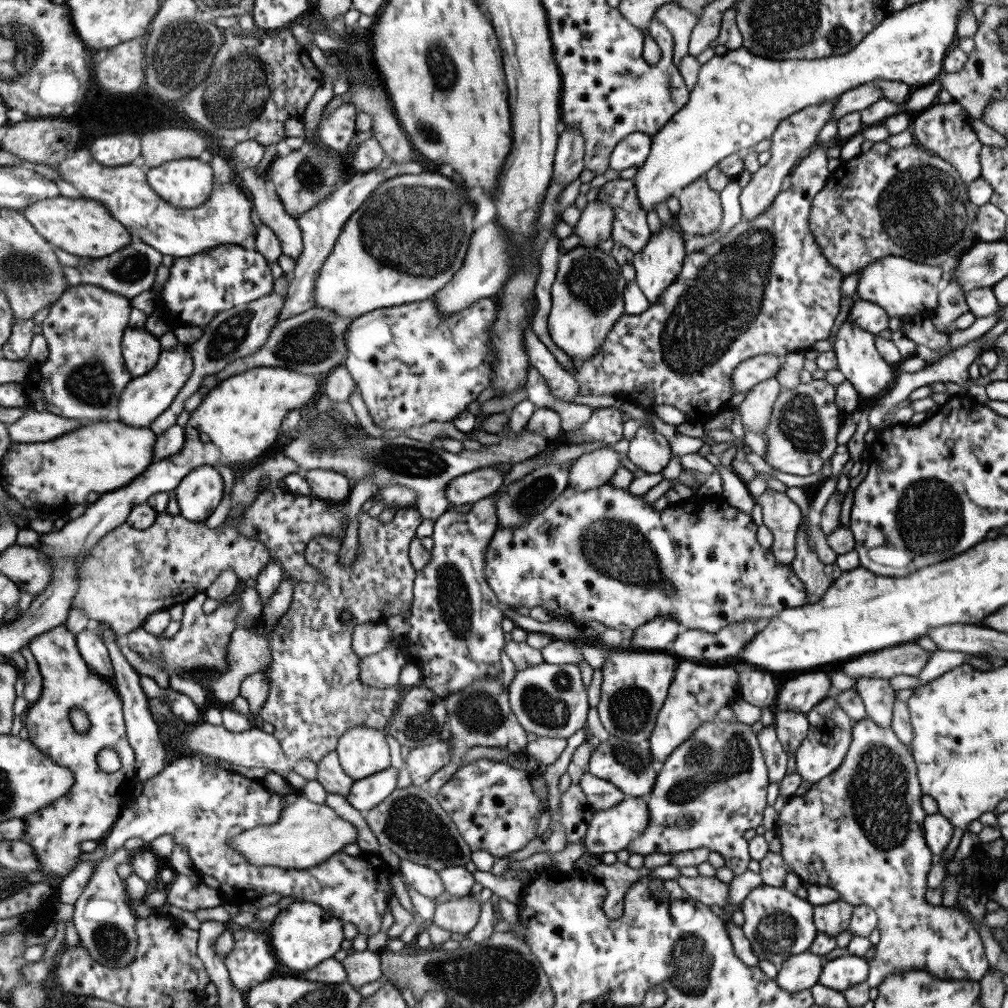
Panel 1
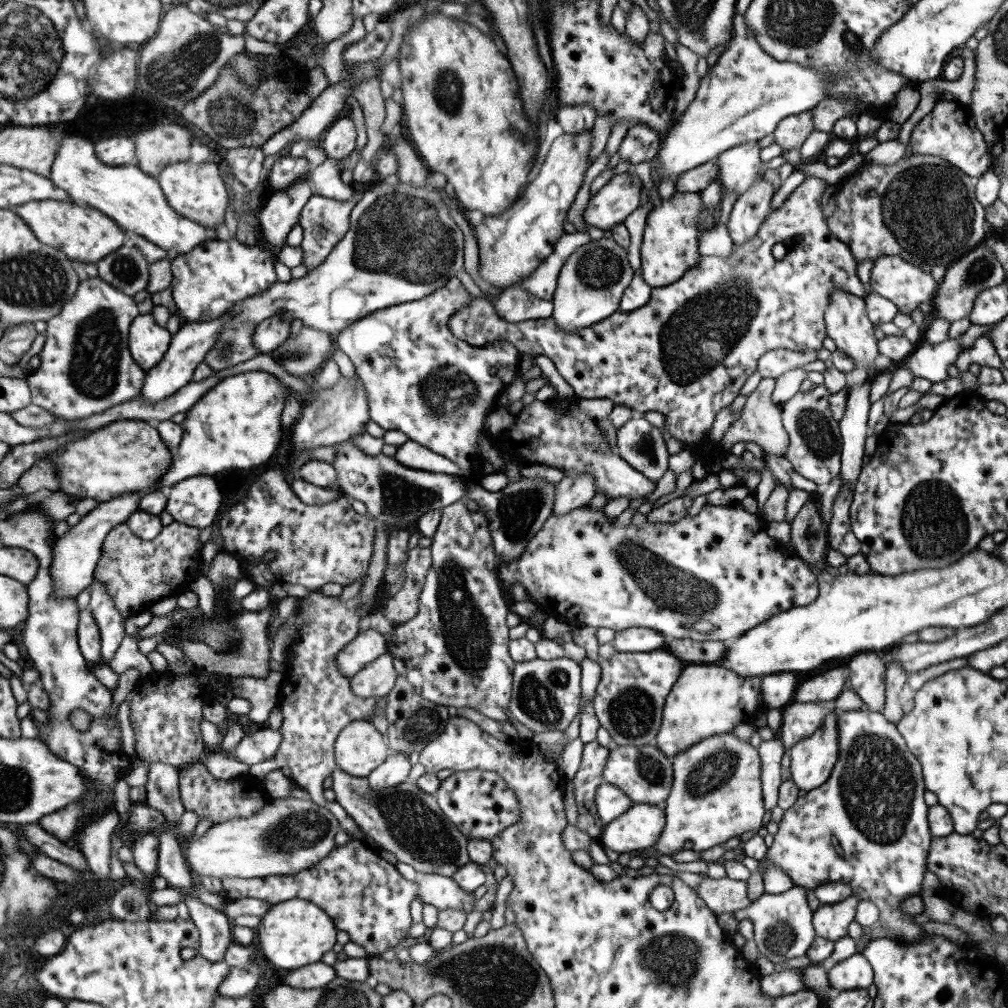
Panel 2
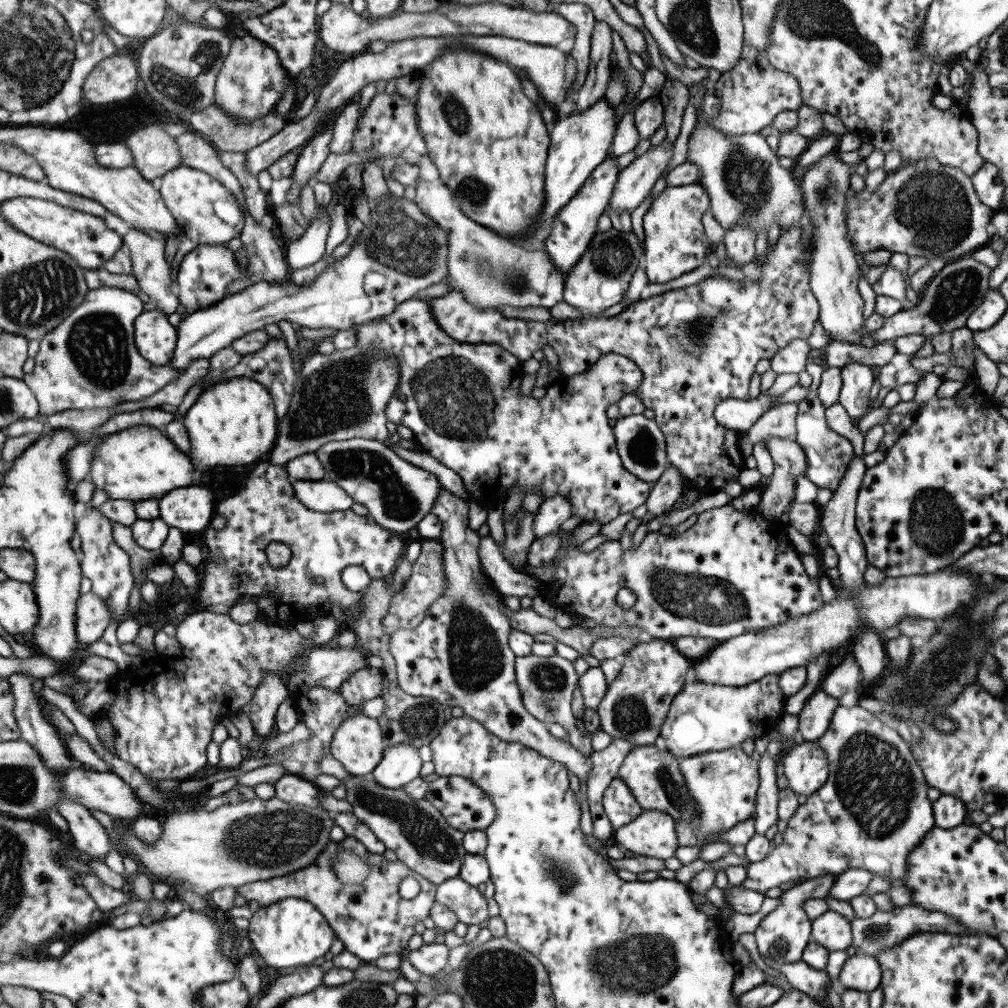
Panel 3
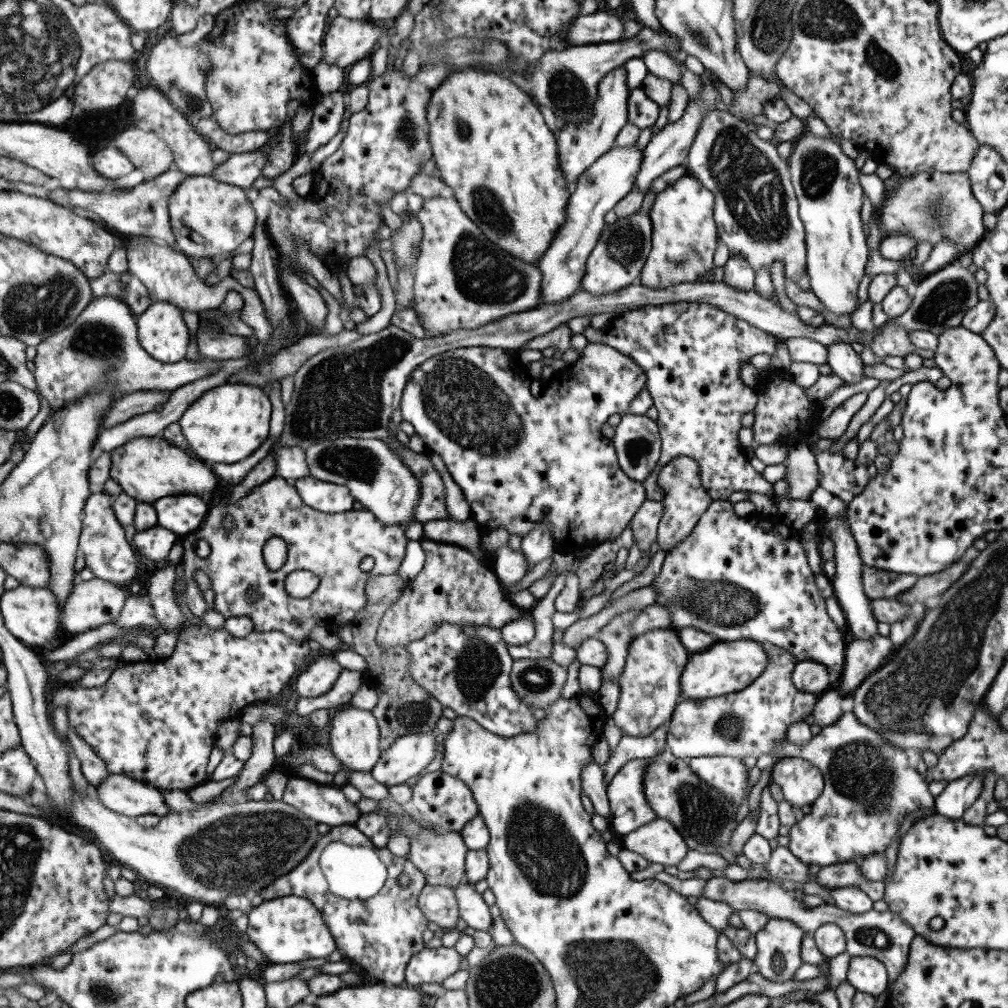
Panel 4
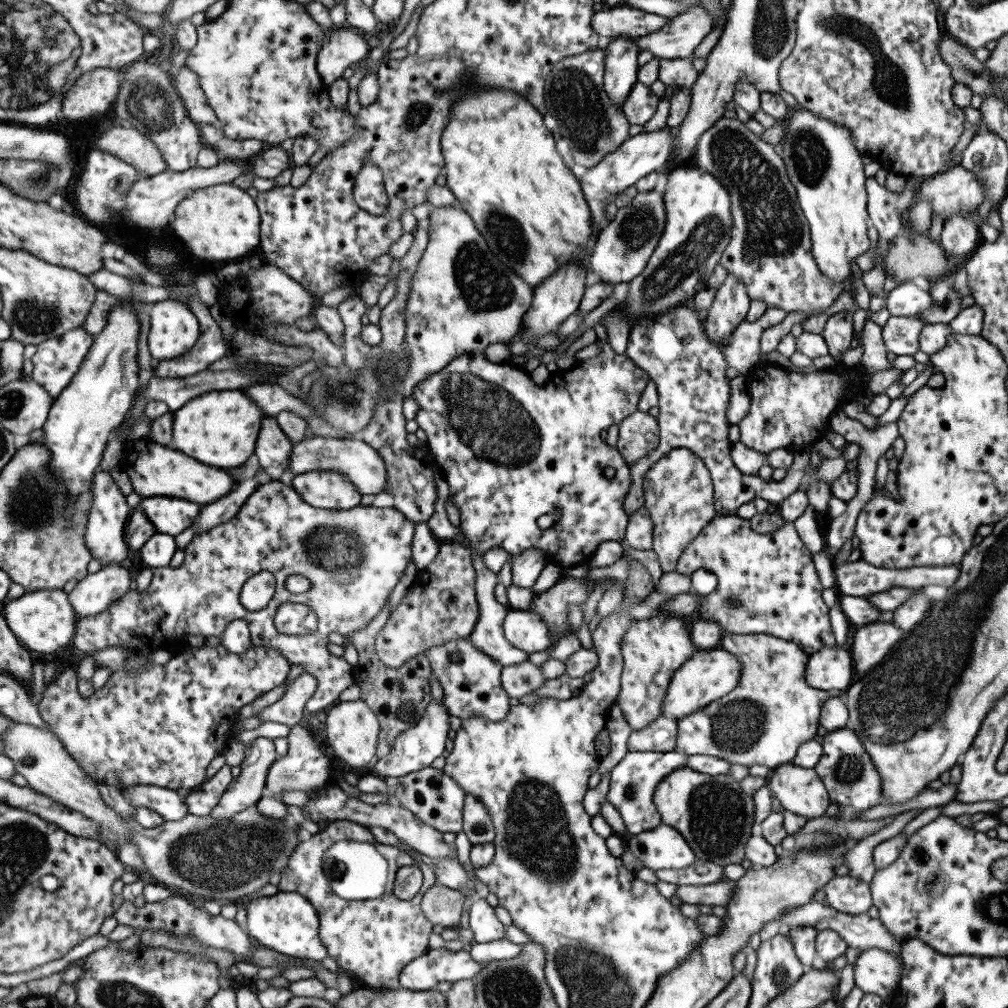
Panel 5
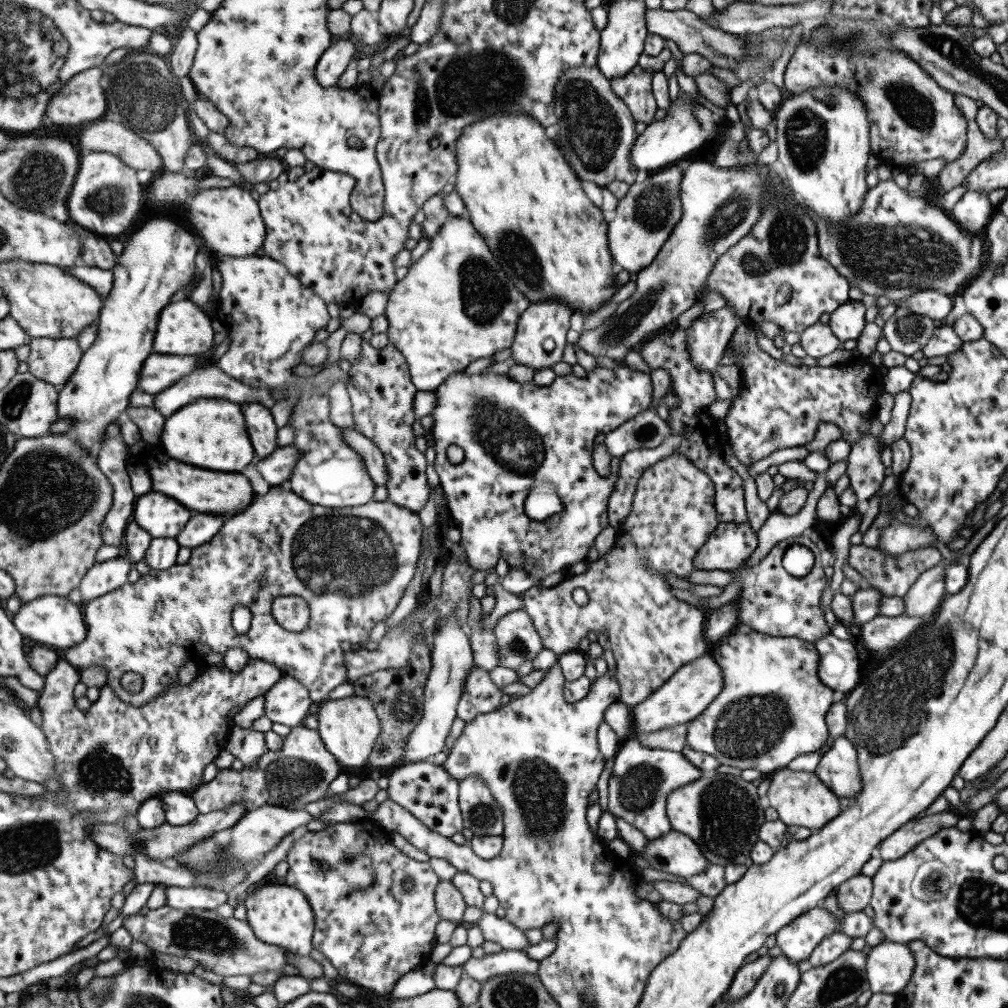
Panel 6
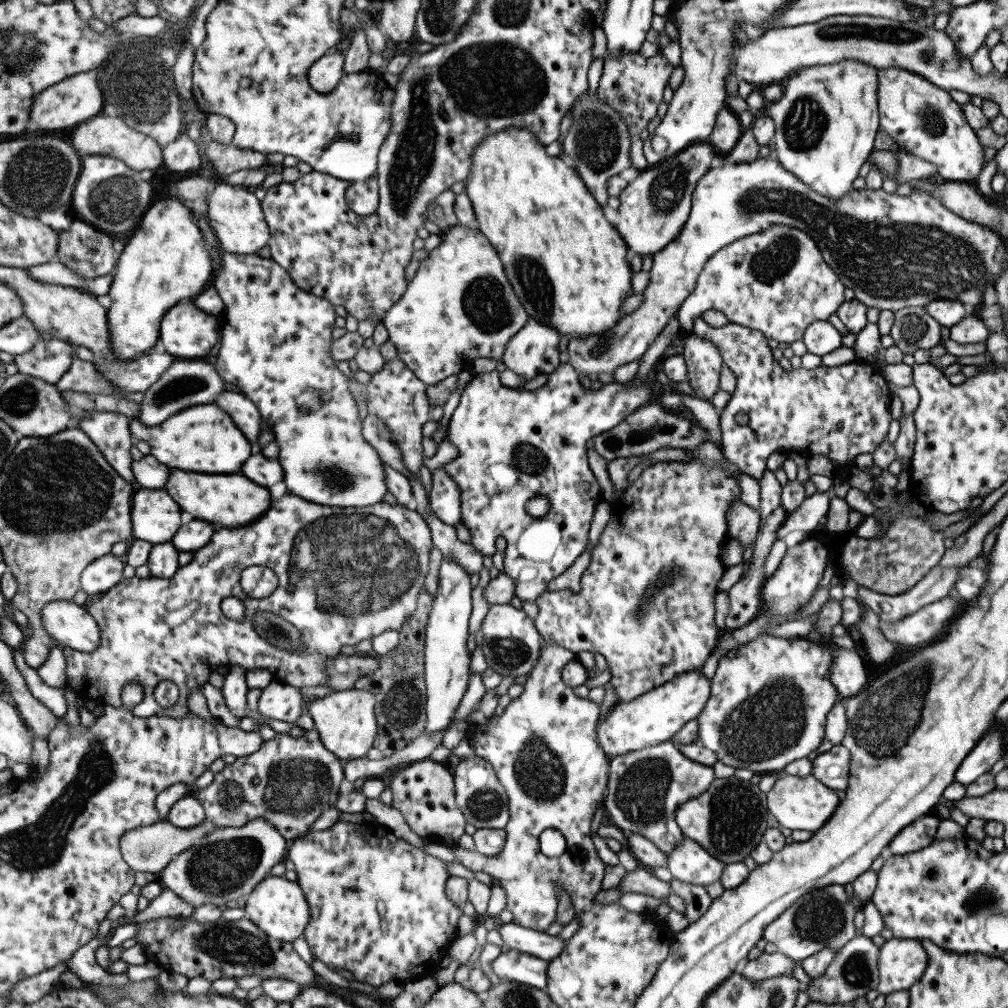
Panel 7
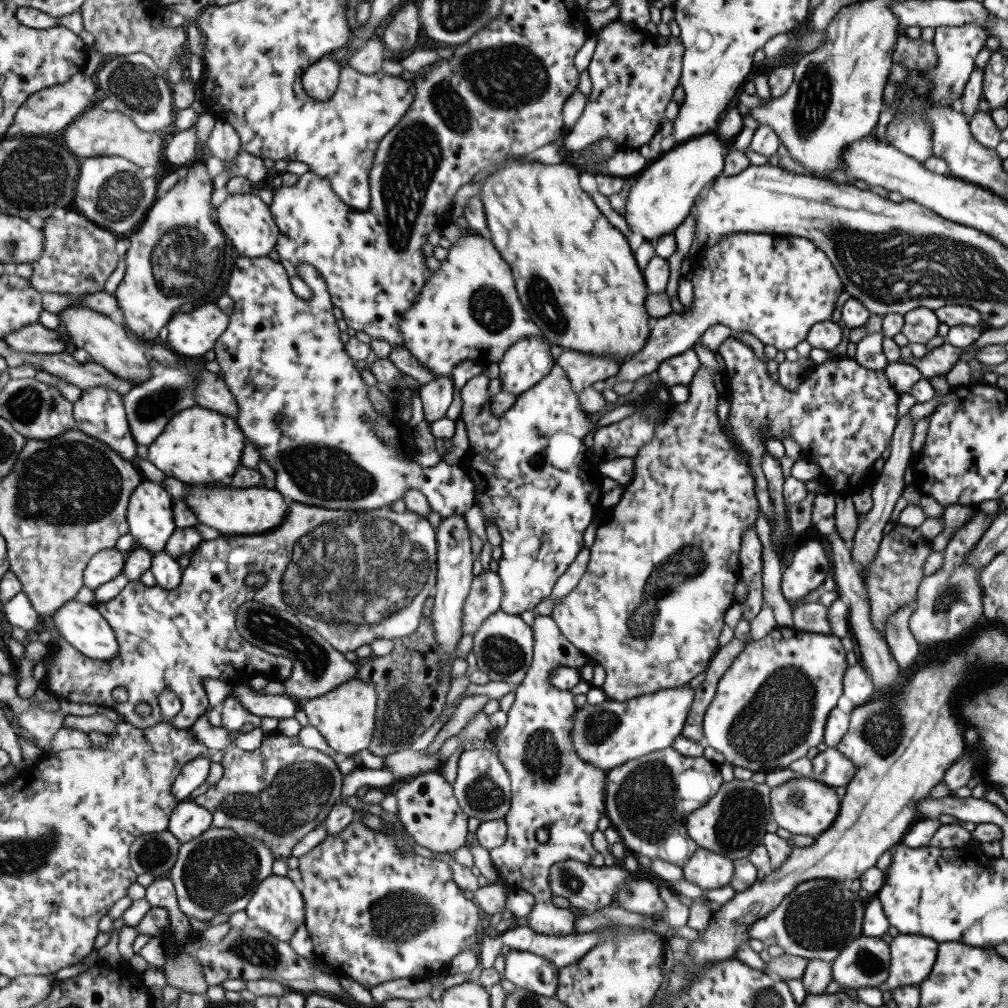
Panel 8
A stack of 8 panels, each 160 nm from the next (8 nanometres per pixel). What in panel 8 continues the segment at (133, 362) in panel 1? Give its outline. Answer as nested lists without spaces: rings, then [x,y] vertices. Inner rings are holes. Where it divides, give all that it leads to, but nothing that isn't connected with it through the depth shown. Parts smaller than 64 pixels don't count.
[[[206,302],[203,306],[198,305],[195,312],[174,315],[167,326],[168,340],[165,344],[183,356],[205,356],[209,350],[214,351],[229,326],[230,316],[227,316],[217,304]]]

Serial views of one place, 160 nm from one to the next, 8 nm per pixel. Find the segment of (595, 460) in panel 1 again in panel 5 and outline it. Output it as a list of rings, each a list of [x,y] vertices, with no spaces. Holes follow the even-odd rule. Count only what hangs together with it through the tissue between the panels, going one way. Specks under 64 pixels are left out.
[[[528,548],[513,556],[510,567],[511,585],[533,588],[535,579],[547,562],[544,552],[538,548]]]

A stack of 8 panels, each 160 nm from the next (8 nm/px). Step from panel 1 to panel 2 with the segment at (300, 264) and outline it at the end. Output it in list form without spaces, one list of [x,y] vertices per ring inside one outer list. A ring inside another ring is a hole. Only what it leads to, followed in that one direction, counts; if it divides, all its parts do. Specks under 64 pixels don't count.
[[[354,190],[353,197],[349,200],[329,199],[314,194],[307,199],[307,205],[299,218],[299,226],[304,229],[304,240],[301,246],[304,248],[303,254],[305,254],[303,266],[305,266],[307,272],[314,270],[321,262],[324,262],[335,244],[343,239],[343,236],[349,230],[349,214],[361,196],[361,193]],[[290,312],[283,313],[283,316],[288,319],[267,319],[256,326],[255,347],[259,349],[259,353],[270,354],[289,339],[291,321],[295,318]]]

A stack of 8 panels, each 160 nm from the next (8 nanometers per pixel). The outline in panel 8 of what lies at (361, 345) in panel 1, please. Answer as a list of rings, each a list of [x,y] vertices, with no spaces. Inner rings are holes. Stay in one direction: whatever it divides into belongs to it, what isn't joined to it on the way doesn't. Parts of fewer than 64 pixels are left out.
[[[554,364],[549,369],[549,372],[539,380],[539,382],[536,382],[529,390],[522,392],[517,396],[509,409],[497,417],[495,417],[489,409],[492,396],[487,393],[488,382],[489,379],[480,373],[479,375],[467,380],[467,382],[465,382],[465,384],[460,388],[462,407],[459,419],[464,422],[466,436],[468,438],[468,449],[467,455],[462,458],[459,463],[464,472],[463,474],[471,480],[471,484],[474,486],[474,505],[481,508],[484,519],[483,522],[485,523],[485,521],[488,520],[494,522],[501,537],[501,554],[496,562],[496,573],[499,577],[502,590],[502,597],[498,609],[505,614],[514,614],[515,616],[519,616],[519,614],[525,612],[525,610],[531,611],[532,608],[535,608],[535,606],[543,600],[543,598],[549,596],[551,588],[553,588],[553,584],[555,584],[555,580],[565,572],[567,566],[575,560],[575,556],[577,556],[577,553],[581,551],[581,548],[583,548],[583,539],[581,539],[581,534],[597,514],[597,510],[600,506],[600,498],[602,497],[599,486],[601,486],[601,481],[604,477],[598,470],[598,463],[594,463],[593,460],[590,459],[588,449],[582,443],[583,436],[587,436],[589,432],[595,432],[595,430],[597,430],[596,424],[594,424],[593,420],[589,418],[587,412],[583,412],[580,409],[577,392],[572,392],[567,380],[567,375],[559,365]]]

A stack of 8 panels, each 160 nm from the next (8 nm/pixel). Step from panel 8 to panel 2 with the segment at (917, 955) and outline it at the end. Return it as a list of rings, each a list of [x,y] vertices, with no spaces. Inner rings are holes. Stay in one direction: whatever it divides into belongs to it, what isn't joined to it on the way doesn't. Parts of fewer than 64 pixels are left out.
[[[855,953],[849,958],[835,963],[826,973],[830,987],[834,992],[867,989],[873,984],[871,965],[860,953]]]

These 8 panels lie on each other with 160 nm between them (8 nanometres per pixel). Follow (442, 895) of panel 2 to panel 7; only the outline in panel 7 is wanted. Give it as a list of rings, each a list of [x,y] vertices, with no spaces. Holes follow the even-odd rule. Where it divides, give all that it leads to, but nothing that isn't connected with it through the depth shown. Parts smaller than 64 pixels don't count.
[[[511,921],[509,923],[498,922],[496,929],[502,944],[505,944],[507,948],[547,962],[557,957],[567,944],[567,941],[551,936],[545,931],[531,930]]]

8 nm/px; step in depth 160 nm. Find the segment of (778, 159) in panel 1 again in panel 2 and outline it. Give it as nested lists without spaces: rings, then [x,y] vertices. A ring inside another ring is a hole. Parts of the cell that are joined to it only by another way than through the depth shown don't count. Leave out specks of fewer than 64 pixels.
[[[810,110],[791,115],[779,121],[773,128],[773,140],[783,151],[797,149],[812,131]],[[760,177],[747,189],[747,193],[735,199],[726,223],[734,246],[749,241],[757,233],[764,218],[769,215],[772,197],[771,183]]]

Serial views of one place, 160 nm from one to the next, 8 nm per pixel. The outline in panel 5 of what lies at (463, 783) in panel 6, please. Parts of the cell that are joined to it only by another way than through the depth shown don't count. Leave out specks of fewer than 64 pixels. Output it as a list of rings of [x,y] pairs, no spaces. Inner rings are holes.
[[[464,793],[462,810],[462,831],[471,845],[485,844],[494,839],[494,828],[483,803],[472,794]]]

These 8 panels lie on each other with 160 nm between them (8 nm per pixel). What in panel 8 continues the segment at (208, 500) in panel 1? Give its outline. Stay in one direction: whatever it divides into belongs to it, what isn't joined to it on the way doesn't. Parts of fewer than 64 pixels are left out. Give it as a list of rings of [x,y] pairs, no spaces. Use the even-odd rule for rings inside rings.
[[[145,480],[143,485],[135,489],[131,495],[128,522],[130,534],[134,536],[136,545],[146,548],[154,555],[166,550],[171,535],[177,530],[175,518],[173,518],[173,501],[169,491],[165,490],[163,485]]]

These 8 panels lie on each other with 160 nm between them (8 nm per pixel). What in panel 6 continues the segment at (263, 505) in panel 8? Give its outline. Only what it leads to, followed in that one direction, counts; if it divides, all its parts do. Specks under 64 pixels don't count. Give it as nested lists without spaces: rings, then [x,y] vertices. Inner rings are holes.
[[[169,456],[165,462],[153,464],[152,467],[149,467],[147,460],[143,460],[142,463],[151,471],[155,491],[171,494],[171,498],[183,502],[191,510],[199,510],[199,513],[225,514],[227,517],[233,517],[235,514],[241,514],[243,510],[247,510],[247,506],[251,506],[255,500],[253,484],[243,474],[203,470],[203,468],[189,466],[185,462],[173,460]]]

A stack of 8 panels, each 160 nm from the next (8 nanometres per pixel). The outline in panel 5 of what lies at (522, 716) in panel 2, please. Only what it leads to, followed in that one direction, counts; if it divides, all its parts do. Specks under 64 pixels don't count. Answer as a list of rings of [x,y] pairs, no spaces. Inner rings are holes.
[[[528,661],[502,666],[500,678],[503,691],[509,698],[516,699],[539,690],[545,684],[539,666]]]

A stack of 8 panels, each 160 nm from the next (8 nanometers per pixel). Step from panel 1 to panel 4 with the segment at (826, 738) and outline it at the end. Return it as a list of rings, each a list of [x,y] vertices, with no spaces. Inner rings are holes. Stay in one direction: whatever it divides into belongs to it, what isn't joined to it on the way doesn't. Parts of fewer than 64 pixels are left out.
[[[796,757],[777,759],[770,770],[769,783],[775,782],[783,799],[807,810],[821,794],[824,782],[820,770],[810,762]]]

